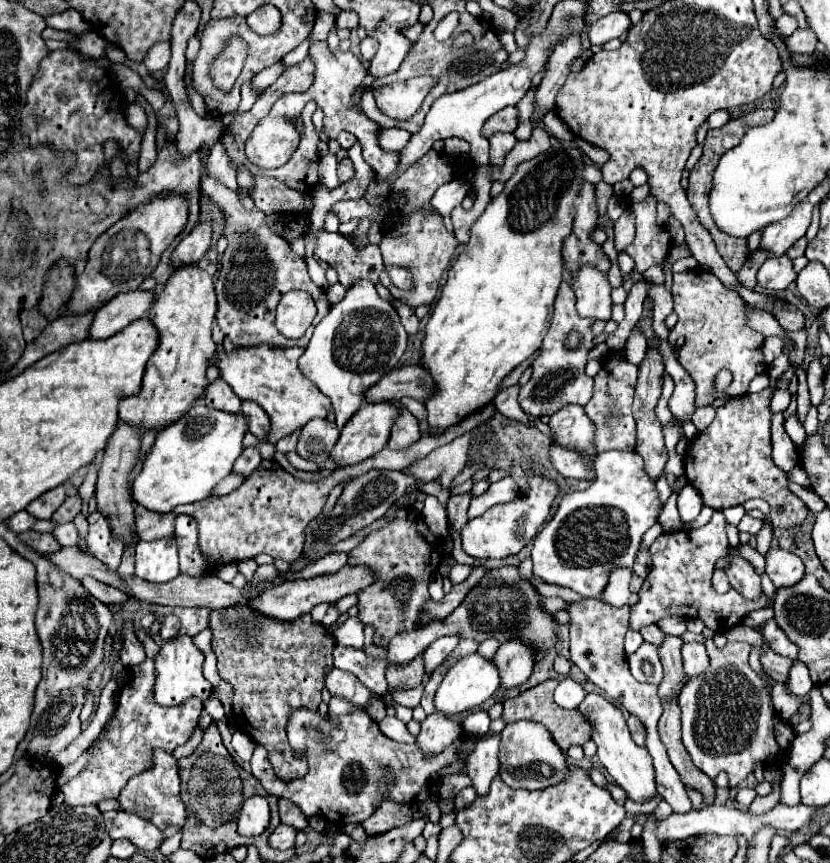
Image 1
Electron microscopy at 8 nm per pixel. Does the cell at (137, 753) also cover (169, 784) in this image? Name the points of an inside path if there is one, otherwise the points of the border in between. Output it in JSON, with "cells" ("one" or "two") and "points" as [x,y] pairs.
{"cells":"two","points":[[116,799],[131,777],[139,775],[139,773],[151,767],[151,755],[154,750],[165,750],[173,754]]}

